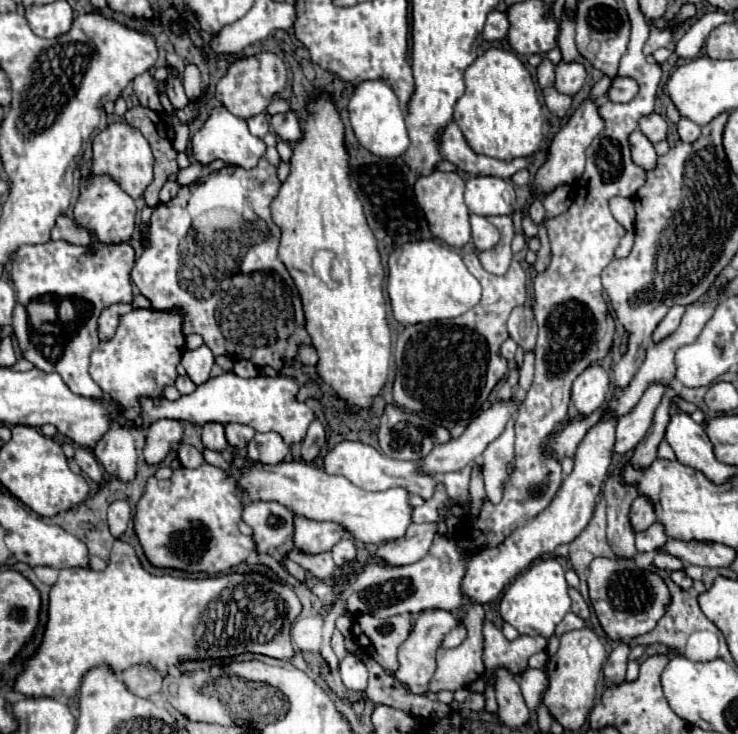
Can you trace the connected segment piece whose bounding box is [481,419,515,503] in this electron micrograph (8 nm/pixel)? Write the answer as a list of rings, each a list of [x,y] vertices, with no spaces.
[[[509,419],[503,435],[491,441],[487,445],[487,451],[483,451],[481,455],[485,491],[493,503],[501,501],[501,493],[503,493],[501,485],[503,485],[503,479],[507,477],[507,463],[513,463],[513,443],[515,443],[513,419]]]

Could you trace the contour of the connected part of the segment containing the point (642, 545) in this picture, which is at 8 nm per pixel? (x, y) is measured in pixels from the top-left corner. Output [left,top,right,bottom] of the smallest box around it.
[635,523,669,551]

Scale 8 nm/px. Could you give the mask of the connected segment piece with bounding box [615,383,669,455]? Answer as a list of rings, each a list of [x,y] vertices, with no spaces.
[[[651,383],[647,391],[643,393],[643,399],[635,405],[635,411],[631,415],[623,415],[623,419],[617,421],[617,441],[615,441],[615,453],[627,453],[635,449],[635,445],[645,437],[651,419],[655,415],[657,405],[663,399],[663,391],[667,391],[669,385],[665,383]]]

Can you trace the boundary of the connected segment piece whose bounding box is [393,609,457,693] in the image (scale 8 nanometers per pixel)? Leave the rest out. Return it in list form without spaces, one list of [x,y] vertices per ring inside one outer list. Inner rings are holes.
[[[423,611],[411,629],[411,635],[399,647],[399,669],[393,673],[411,693],[425,693],[429,689],[431,675],[435,673],[435,653],[443,643],[443,637],[457,625],[457,619],[449,611]]]

